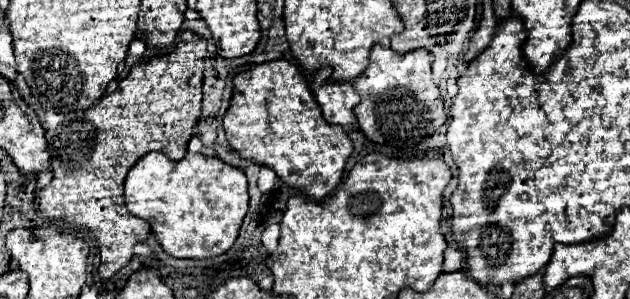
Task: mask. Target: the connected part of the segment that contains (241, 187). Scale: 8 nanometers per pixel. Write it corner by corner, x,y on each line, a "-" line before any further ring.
148,152
126,176
124,202
132,216
138,216
150,224
152,234
170,256
192,260
214,258
228,252
238,238
242,220
248,212
248,180
240,168
230,166
214,156
186,154
180,162
174,162
162,152

